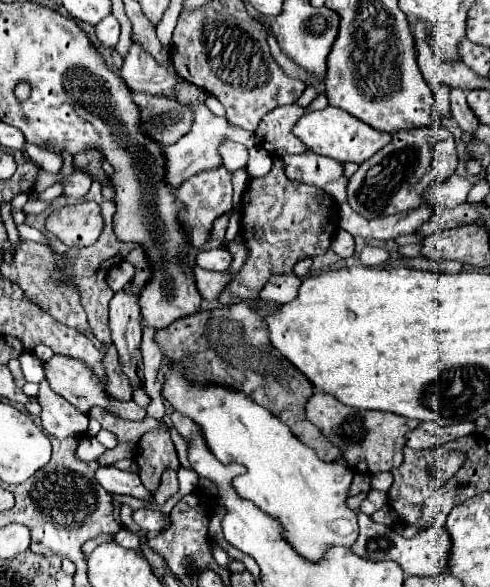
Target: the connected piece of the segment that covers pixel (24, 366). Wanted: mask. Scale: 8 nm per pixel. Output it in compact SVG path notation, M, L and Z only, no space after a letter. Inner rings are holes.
M25 351L19 358L19 362L26 381L39 384L45 377L43 363L32 353Z

